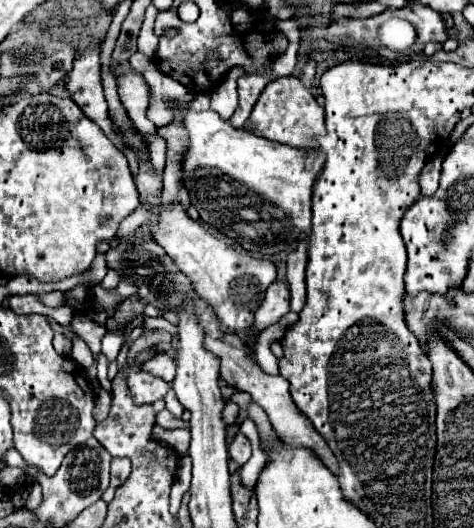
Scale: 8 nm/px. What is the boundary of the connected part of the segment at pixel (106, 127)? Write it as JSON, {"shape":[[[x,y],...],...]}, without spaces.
{"shape":[[[92,43],[76,57],[74,69],[66,77],[66,87],[82,113],[86,113],[86,117],[90,117],[120,151],[128,149],[112,129],[112,121],[108,117],[108,105],[100,79],[100,43]]]}

